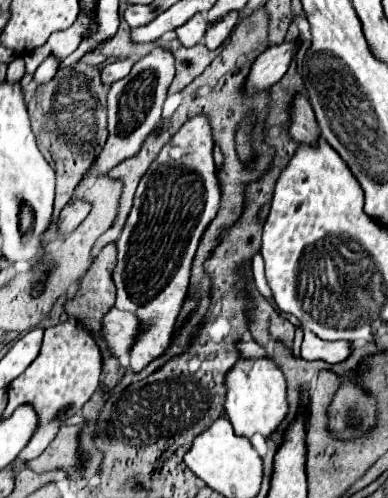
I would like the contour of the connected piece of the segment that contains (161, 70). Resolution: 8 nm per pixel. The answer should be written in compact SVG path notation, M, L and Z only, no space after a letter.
M156 47L144 59L134 63L128 77L122 77L110 85L110 93L108 93L108 133L110 135L92 171L108 173L114 165L140 151L144 139L152 133L152 129L160 121L162 103L166 99L172 79L174 79L172 53L166 47Z

